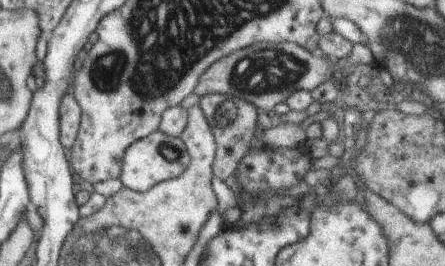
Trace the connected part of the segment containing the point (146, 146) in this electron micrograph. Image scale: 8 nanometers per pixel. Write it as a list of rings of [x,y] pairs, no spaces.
[[[156,130],[149,136],[135,141],[126,149],[118,180],[123,187],[136,192],[147,191],[147,189],[153,188],[155,184],[162,184],[163,181],[171,181],[175,177],[179,177],[187,169],[189,160],[190,154],[187,153],[186,146],[181,143],[180,138],[169,137],[167,134]]]

